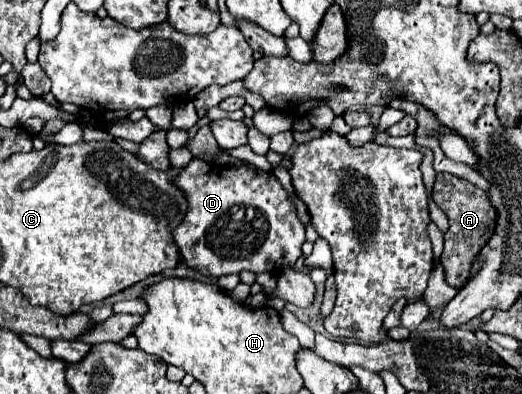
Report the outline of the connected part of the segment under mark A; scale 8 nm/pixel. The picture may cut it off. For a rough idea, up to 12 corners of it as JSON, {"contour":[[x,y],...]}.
{"contour":[[437,175],[433,199],[449,217],[445,279],[461,287],[499,211],[485,191]]}

